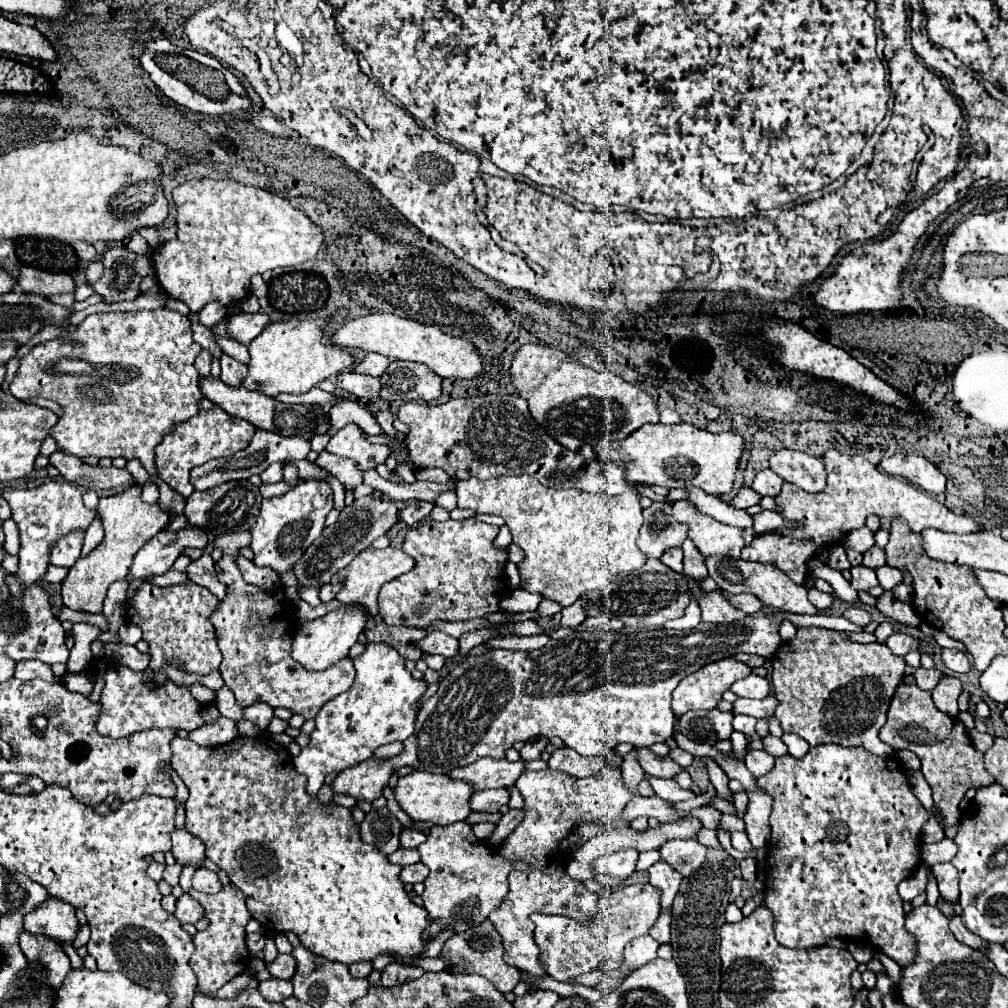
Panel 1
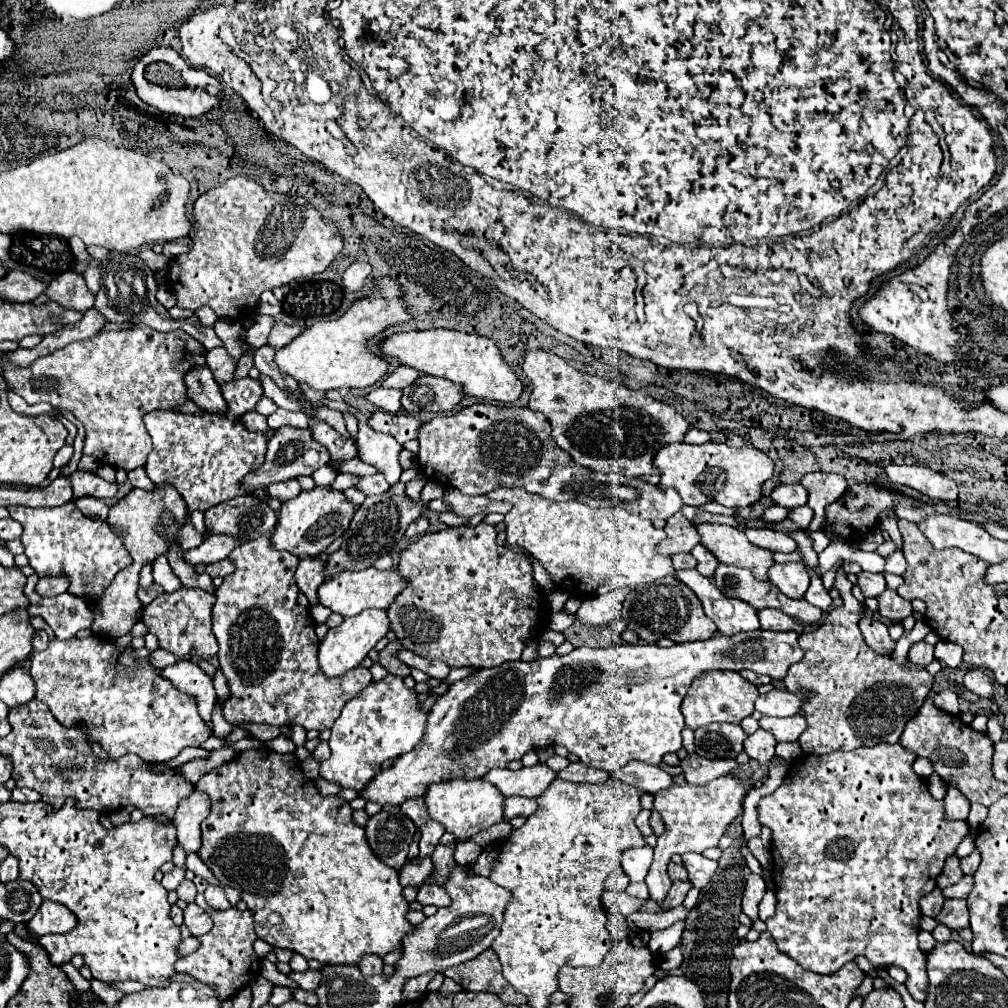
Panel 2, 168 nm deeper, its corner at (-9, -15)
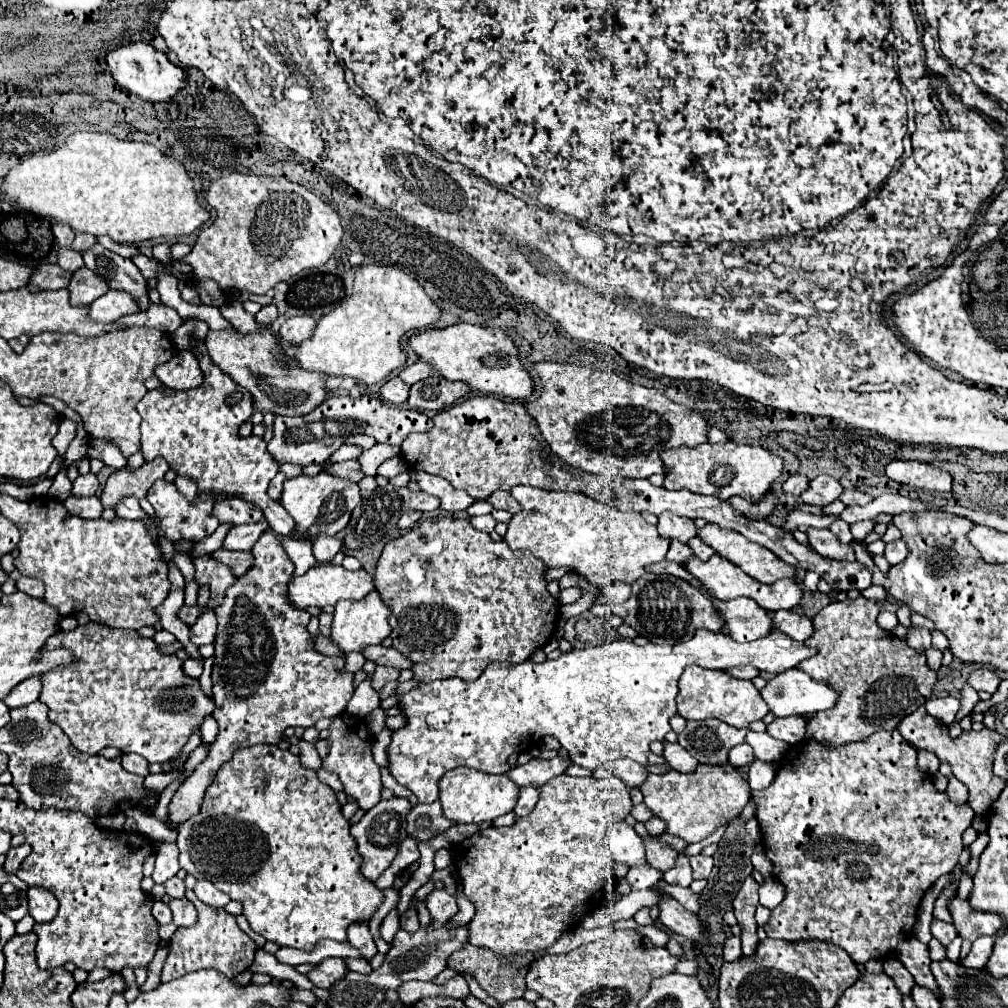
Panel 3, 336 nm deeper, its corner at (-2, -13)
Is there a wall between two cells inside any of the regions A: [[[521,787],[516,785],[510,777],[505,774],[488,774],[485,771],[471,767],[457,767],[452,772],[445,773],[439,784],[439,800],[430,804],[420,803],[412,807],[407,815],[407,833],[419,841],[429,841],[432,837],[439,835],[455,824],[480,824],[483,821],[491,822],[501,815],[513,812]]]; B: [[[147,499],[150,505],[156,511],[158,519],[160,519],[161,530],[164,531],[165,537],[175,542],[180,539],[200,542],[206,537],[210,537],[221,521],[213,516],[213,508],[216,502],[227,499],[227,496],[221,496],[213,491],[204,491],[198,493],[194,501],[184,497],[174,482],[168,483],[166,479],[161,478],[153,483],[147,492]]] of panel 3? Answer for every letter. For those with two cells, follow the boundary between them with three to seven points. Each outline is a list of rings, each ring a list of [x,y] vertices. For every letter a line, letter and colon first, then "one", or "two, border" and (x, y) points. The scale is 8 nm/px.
A: two, border (439, 799), (442, 812), (454, 824)
B: one

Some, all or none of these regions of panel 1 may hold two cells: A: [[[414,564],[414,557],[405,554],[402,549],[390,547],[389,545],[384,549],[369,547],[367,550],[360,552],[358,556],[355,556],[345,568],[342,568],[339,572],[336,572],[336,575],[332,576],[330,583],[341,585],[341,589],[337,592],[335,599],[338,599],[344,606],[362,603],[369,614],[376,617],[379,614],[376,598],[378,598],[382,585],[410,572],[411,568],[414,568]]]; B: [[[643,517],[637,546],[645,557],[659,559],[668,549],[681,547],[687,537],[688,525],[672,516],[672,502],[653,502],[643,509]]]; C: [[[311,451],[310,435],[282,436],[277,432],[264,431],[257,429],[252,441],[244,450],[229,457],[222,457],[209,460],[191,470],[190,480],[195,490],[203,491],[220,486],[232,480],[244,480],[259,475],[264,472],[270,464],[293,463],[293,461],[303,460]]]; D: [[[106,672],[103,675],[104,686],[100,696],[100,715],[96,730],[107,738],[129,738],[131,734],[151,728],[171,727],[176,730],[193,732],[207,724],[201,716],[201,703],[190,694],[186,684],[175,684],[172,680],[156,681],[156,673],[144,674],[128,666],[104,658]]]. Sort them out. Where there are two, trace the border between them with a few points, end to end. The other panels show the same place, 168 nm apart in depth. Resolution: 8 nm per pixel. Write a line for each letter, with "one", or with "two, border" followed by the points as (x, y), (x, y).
A: one
B: one
C: one
D: one

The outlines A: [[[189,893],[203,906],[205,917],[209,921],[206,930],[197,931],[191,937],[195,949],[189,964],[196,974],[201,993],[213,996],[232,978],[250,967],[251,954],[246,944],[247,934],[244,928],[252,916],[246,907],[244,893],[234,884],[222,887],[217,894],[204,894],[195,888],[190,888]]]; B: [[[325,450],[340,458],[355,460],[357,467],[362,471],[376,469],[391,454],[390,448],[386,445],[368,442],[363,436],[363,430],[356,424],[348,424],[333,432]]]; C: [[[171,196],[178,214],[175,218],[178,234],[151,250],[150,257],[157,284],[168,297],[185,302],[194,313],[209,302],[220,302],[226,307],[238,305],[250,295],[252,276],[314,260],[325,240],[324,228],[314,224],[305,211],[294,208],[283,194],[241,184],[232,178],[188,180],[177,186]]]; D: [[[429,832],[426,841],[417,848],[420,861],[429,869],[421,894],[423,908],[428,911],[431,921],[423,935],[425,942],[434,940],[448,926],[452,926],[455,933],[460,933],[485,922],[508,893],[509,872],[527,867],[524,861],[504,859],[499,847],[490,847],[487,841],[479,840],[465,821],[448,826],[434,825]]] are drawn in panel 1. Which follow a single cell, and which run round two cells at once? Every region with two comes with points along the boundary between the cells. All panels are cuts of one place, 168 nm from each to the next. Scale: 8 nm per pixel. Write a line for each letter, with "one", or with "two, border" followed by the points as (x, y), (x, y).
A: one
B: one
C: one
D: one

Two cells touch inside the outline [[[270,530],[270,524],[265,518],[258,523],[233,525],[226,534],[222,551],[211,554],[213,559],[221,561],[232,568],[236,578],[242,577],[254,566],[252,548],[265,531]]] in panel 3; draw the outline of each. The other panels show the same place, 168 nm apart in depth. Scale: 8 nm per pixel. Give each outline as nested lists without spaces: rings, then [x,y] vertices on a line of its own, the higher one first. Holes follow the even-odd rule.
[[[265,518],[258,523],[233,525],[226,534],[223,548],[233,551],[251,551],[265,531],[270,530],[270,524]]]
[[[222,548],[222,551],[214,552],[211,556],[216,561],[229,565],[236,578],[242,577],[254,566],[254,557],[251,551],[233,551]]]

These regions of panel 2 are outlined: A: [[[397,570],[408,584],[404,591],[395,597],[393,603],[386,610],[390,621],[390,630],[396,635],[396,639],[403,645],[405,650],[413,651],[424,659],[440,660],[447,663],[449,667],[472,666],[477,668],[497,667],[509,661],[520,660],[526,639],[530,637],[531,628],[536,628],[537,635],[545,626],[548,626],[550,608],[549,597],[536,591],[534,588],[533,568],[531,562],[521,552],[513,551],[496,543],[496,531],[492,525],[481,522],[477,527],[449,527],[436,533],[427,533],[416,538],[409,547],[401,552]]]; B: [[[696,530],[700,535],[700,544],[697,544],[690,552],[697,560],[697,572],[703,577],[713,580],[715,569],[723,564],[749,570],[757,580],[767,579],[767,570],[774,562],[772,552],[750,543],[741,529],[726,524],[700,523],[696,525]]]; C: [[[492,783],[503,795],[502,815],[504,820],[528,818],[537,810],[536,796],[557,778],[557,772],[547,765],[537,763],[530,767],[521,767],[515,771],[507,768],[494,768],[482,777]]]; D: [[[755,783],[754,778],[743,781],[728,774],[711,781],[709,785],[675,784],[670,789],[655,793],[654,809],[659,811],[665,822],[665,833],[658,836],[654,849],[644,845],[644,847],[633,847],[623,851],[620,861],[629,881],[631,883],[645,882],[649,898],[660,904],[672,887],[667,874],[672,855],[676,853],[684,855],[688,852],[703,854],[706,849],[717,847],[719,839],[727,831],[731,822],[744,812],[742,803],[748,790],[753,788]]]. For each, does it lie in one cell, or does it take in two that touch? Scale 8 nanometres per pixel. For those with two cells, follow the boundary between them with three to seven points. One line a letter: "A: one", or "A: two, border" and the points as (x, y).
A: one
B: two, border (700, 543), (710, 552), (720, 563)
C: two, border (504, 798), (509, 795), (534, 798)
D: two, border (654, 849), (650, 865), (644, 881)

